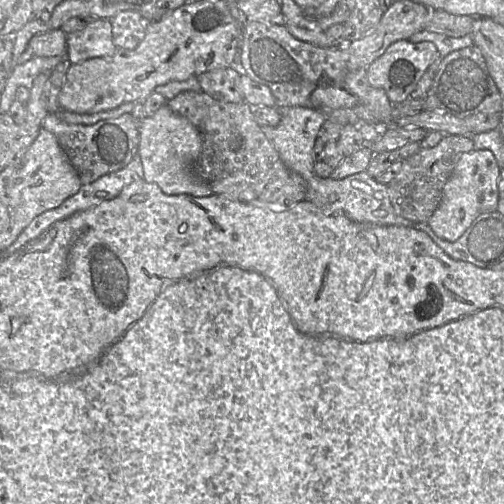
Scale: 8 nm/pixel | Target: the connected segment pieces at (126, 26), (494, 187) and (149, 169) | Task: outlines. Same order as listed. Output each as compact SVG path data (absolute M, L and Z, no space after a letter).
M135 10L120 11L109 20L117 49L133 49L145 36L147 20Z
M472 150L461 155L446 182L441 201L428 221L433 232L441 239L454 242L483 213L497 211L500 168L489 150Z
M162 106L151 117L138 122L137 156L143 168L143 179L156 184L167 195L186 194L204 197L213 194L207 184L193 172L192 166L202 152L202 138L198 129L186 118Z

